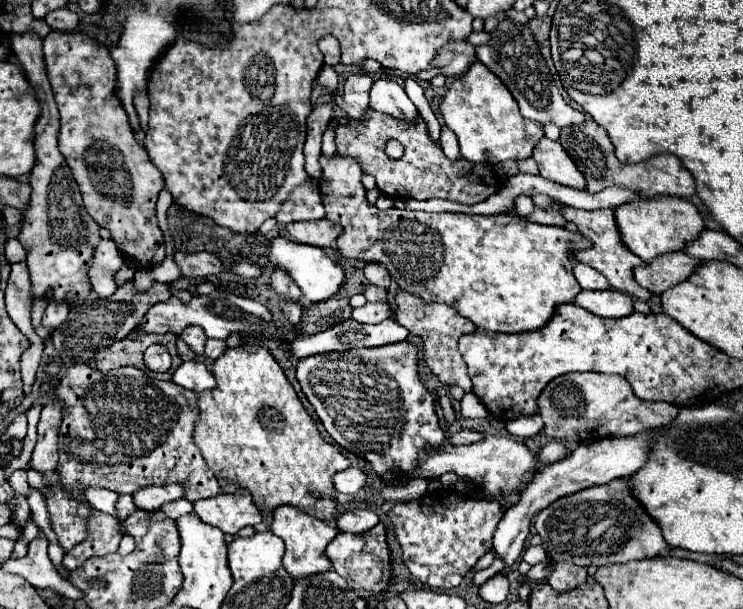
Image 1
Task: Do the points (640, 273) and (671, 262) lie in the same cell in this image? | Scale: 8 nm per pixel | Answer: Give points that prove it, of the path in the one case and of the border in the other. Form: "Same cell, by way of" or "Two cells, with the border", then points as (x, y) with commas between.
Same cell, by way of (657, 268)

